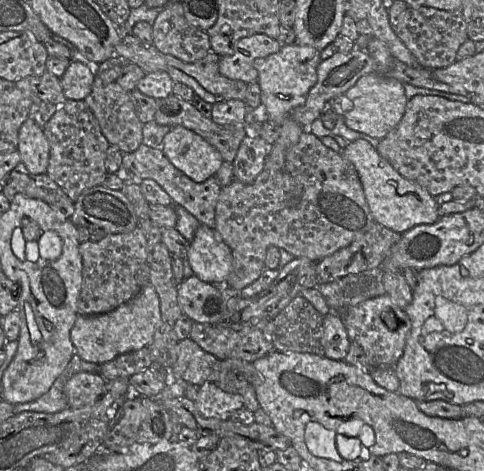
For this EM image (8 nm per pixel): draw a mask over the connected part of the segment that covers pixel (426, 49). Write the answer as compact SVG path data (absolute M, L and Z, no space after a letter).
M408 6L394 31L420 66L427 69L445 68L453 64L459 47L468 39L467 25L461 11L426 6Z

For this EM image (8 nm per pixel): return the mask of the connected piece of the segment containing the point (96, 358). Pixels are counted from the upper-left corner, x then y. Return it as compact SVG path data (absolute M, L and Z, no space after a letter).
M148 284L137 296L118 308L99 315L78 315L71 329L71 341L76 353L85 361L96 364L147 347L161 323L160 299L155 288Z

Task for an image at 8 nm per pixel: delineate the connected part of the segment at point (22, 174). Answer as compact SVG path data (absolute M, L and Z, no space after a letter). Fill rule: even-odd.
M19 163L7 176L2 194L11 202L17 194L42 200L70 219L75 211L74 202L47 174L32 174Z

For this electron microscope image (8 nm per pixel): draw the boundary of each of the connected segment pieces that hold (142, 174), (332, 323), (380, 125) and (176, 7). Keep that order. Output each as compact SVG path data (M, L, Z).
M141 144L136 151L123 155L122 173L132 174L138 180L154 180L171 197L173 204L186 209L201 224L215 229L216 204L222 188L216 176L210 177L203 183L196 183L183 172L175 168L161 149L151 148L144 144Z
M331 312L323 317L324 356L342 361L345 359L351 341L341 317Z
M378 74L362 76L344 95L347 99L343 115L346 126L380 140L399 124L408 102L402 82Z
M179 1L164 6L151 26L152 45L183 62L194 63L212 51L207 32L186 20Z

